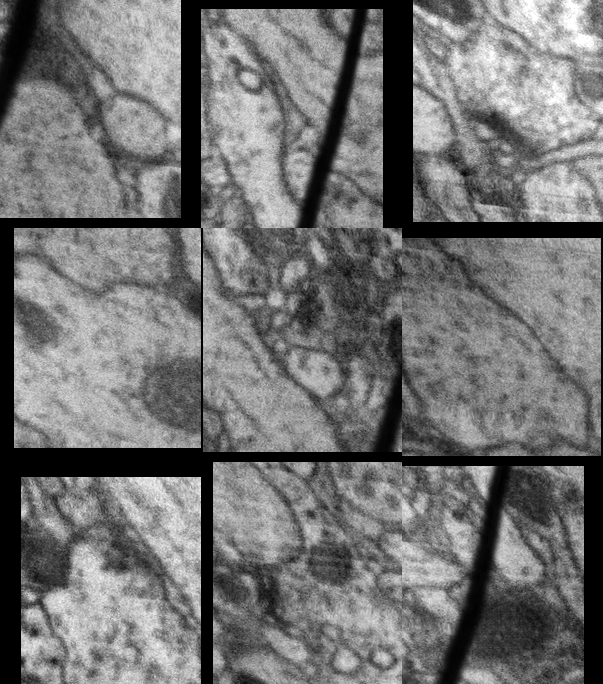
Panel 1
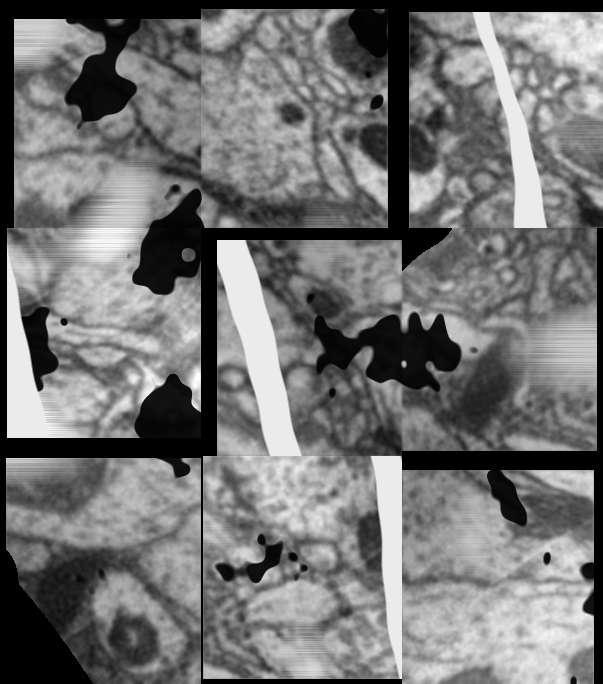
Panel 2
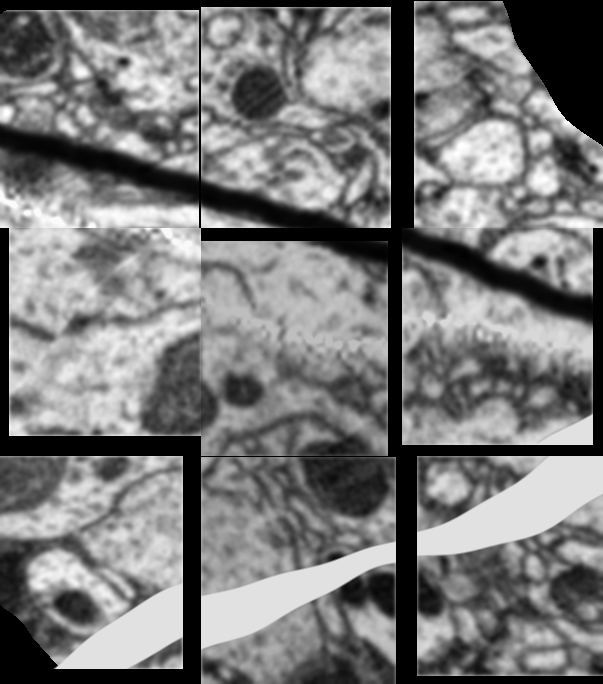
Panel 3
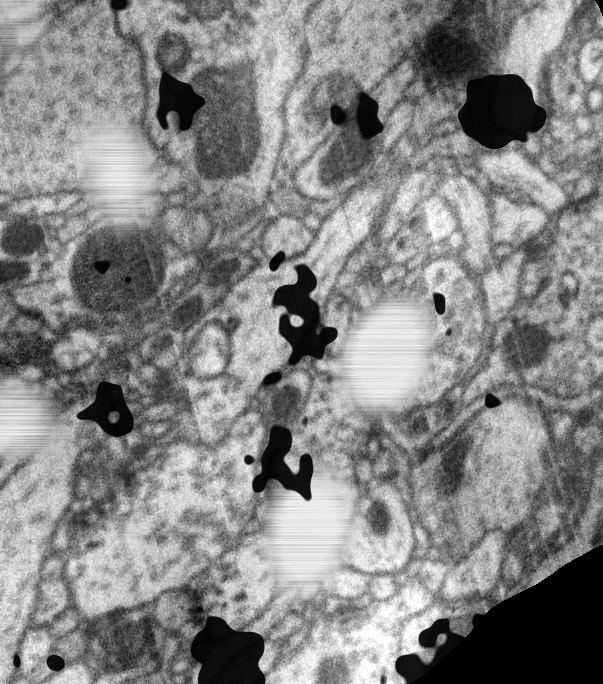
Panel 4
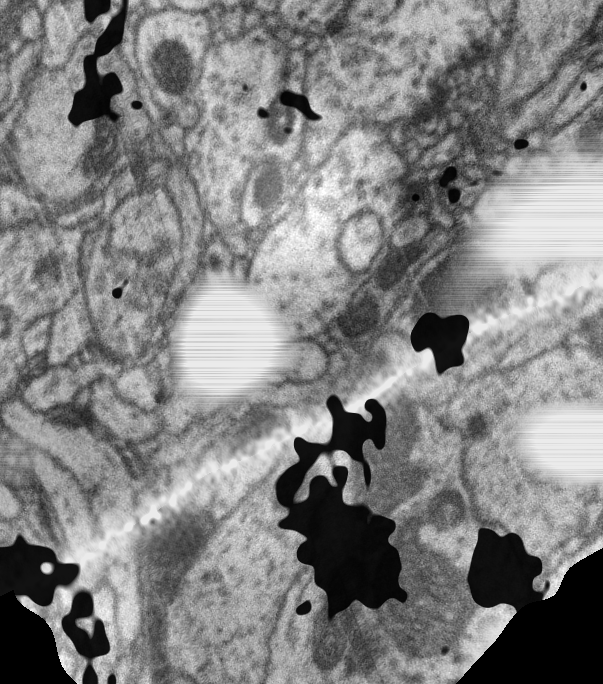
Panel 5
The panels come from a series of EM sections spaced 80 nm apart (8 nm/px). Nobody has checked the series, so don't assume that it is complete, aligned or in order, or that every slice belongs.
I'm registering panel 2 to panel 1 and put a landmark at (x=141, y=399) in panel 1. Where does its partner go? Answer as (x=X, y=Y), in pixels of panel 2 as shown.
(x=483, y=677)

